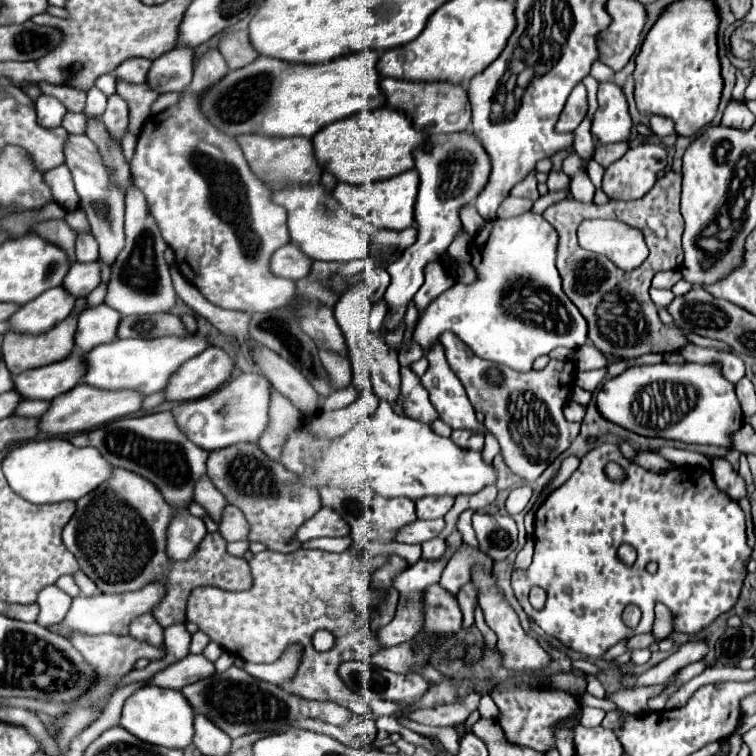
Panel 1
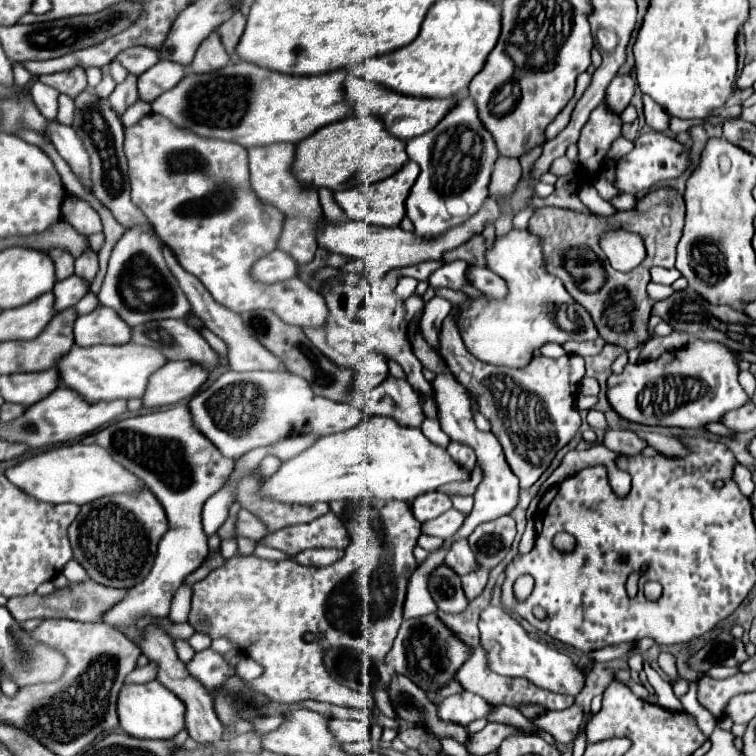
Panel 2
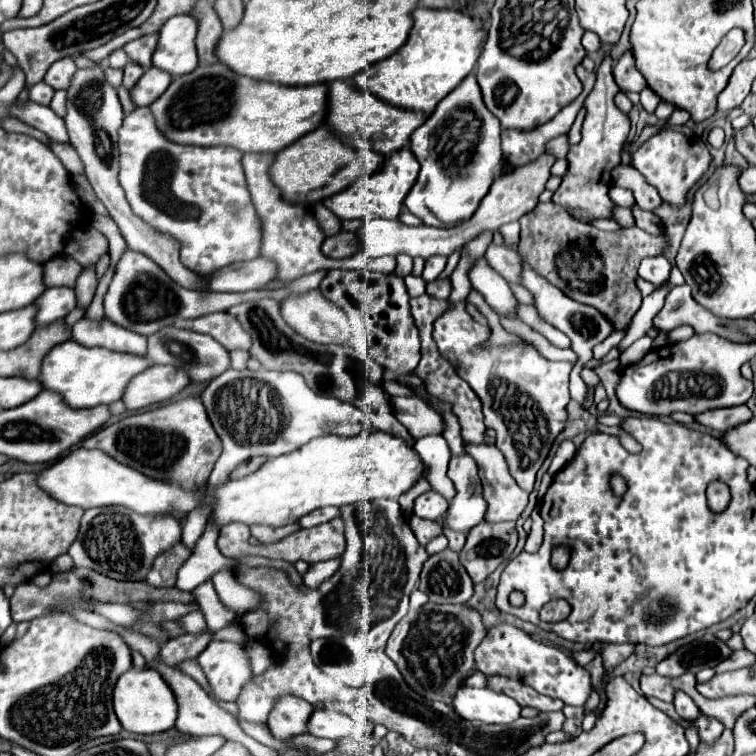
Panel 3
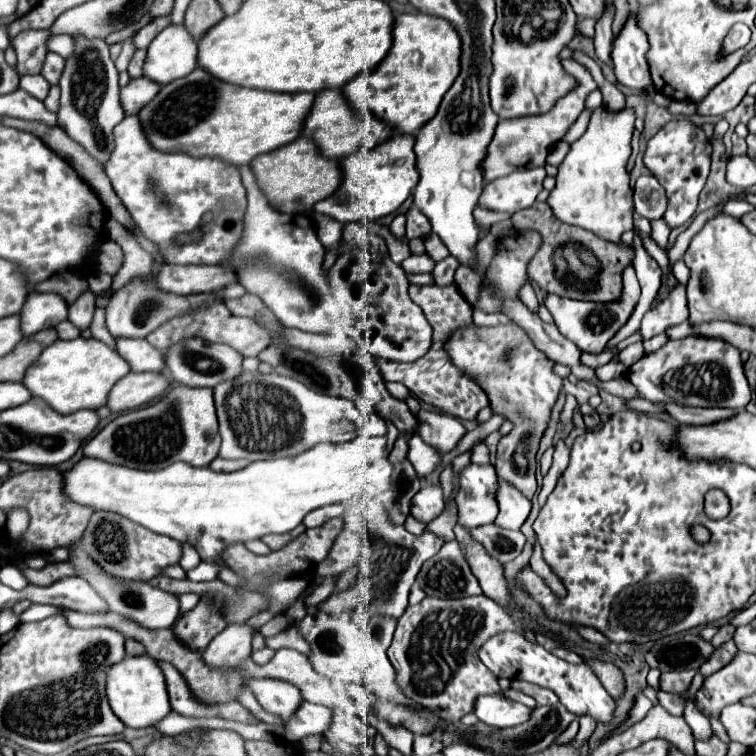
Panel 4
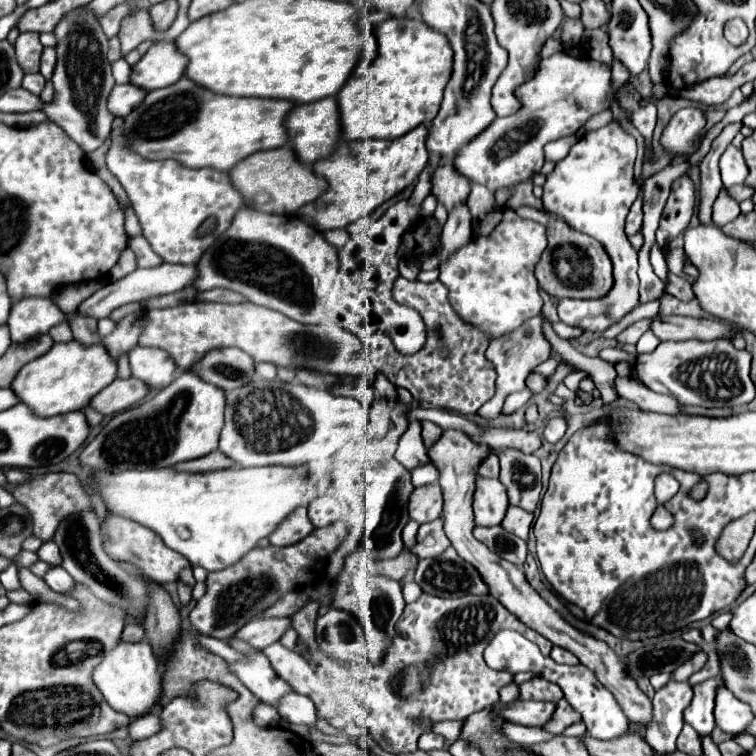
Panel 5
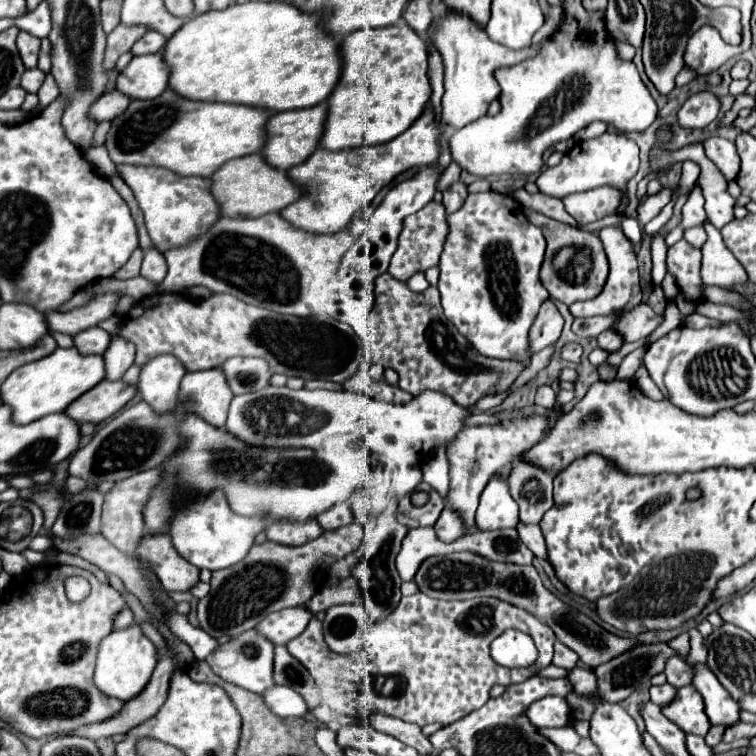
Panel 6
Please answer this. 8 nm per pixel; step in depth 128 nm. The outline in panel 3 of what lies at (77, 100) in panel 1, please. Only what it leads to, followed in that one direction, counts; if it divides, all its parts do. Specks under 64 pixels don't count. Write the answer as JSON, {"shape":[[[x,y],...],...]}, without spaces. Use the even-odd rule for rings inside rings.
{"shape":[[[62,58],[56,64],[52,64],[44,76],[44,82],[50,84],[54,90],[66,90],[72,78],[72,72],[76,72],[76,66],[72,58]]]}

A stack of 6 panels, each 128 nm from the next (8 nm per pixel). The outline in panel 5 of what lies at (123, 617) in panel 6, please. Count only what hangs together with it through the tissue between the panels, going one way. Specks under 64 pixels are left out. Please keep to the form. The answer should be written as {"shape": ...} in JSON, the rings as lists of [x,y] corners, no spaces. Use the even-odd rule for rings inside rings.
{"shape":[[[126,624],[124,630],[122,630],[122,640],[126,640],[126,642],[138,642],[138,640],[144,640],[144,628],[134,626],[134,624]]]}

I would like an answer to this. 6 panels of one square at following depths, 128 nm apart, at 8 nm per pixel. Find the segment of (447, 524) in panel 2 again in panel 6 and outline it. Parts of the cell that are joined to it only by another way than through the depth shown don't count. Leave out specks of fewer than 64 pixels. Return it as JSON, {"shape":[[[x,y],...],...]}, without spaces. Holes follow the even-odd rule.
{"shape":[[[492,478],[484,494],[480,496],[478,506],[478,528],[480,530],[500,530],[500,528],[516,528],[520,522],[518,504],[512,500],[508,492],[508,484],[504,480]]]}

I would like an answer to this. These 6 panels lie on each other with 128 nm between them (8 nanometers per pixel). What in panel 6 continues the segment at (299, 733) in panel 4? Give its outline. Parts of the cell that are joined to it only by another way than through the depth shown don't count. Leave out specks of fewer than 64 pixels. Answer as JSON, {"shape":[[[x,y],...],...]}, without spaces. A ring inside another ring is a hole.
{"shape":[[[278,684],[270,686],[268,690],[264,690],[262,700],[270,708],[270,712],[274,712],[276,716],[282,716],[282,718],[304,716],[308,712],[302,696],[286,686],[278,686]]]}

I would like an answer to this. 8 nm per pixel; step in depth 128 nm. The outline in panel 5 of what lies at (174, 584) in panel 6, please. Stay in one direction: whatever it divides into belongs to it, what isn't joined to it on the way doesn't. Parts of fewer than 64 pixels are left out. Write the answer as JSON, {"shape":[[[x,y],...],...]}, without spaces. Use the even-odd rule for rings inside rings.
{"shape":[[[110,516],[110,518],[102,520],[102,532],[104,532],[104,550],[108,556],[136,564],[136,568],[140,568],[144,574],[152,576],[152,580],[156,580],[158,584],[178,582],[180,572],[186,566],[190,566],[188,560],[184,560],[184,556],[180,556],[178,552],[168,548],[154,530],[150,530],[138,522],[126,520],[122,516]]]}

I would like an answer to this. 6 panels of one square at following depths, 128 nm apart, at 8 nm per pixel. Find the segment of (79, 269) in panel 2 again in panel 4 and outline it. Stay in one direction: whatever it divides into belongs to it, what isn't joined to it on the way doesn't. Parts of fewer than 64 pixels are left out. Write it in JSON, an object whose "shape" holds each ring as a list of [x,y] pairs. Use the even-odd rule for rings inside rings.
{"shape":[[[84,292],[72,306],[70,306],[70,314],[68,314],[68,320],[80,328],[80,330],[88,330],[90,328],[90,322],[94,318],[94,292]]]}

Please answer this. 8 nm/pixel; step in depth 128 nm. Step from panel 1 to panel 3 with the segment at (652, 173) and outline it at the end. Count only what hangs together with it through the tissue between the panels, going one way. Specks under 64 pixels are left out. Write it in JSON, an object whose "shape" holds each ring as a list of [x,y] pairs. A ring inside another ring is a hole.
{"shape":[[[662,130],[650,140],[646,140],[634,152],[634,168],[652,186],[658,188],[662,200],[670,204],[674,210],[680,210],[686,204],[688,192],[708,172],[710,162],[712,162],[712,156],[708,152],[708,146],[700,138],[688,138],[680,130]]]}

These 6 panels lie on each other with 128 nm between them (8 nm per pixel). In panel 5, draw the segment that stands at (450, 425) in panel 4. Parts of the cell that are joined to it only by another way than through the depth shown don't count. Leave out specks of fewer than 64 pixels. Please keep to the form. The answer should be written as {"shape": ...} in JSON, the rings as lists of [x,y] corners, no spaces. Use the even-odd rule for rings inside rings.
{"shape":[[[444,430],[442,438],[430,448],[430,460],[434,462],[434,466],[440,472],[440,488],[444,494],[444,532],[448,536],[448,540],[452,542],[454,550],[468,560],[470,564],[474,564],[478,568],[478,572],[484,576],[484,580],[488,580],[488,588],[492,588],[492,596],[496,596],[512,614],[516,614],[526,626],[534,628],[536,632],[540,632],[544,638],[552,640],[556,646],[570,650],[574,656],[578,656],[578,660],[588,666],[592,672],[596,672],[600,684],[604,684],[616,698],[616,702],[620,704],[622,712],[628,716],[630,722],[640,722],[644,726],[648,726],[654,718],[652,714],[652,702],[650,698],[636,686],[636,682],[628,680],[628,676],[624,676],[624,662],[614,654],[614,650],[608,648],[606,642],[600,642],[592,636],[584,636],[582,632],[578,632],[574,626],[570,626],[524,578],[524,572],[506,562],[504,558],[496,556],[494,552],[490,552],[488,548],[484,548],[482,542],[478,542],[472,536],[472,528],[474,524],[474,510],[472,510],[472,500],[474,500],[474,492],[476,492],[476,480],[478,480],[478,468],[480,464],[492,454],[492,448],[486,444],[478,444],[474,440],[470,440],[464,432],[460,430]]]}

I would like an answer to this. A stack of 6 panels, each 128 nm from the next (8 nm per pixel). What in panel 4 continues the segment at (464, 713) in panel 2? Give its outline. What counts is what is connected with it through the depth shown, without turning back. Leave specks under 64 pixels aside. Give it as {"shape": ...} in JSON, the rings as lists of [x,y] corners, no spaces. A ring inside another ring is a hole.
{"shape":[[[504,694],[500,696],[480,696],[476,700],[476,716],[480,722],[496,726],[496,728],[510,728],[522,722],[528,722],[532,716],[532,708],[508,700]]]}

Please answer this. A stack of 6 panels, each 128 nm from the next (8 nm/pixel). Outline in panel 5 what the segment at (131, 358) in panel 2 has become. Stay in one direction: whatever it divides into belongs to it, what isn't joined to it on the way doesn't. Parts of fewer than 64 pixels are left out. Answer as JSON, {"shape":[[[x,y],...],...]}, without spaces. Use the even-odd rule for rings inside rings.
{"shape":[[[74,340],[68,344],[54,344],[44,356],[22,366],[10,384],[14,394],[24,402],[36,416],[48,418],[56,414],[66,414],[82,410],[94,394],[106,388],[116,378],[116,362],[110,358],[102,344],[82,346]]]}

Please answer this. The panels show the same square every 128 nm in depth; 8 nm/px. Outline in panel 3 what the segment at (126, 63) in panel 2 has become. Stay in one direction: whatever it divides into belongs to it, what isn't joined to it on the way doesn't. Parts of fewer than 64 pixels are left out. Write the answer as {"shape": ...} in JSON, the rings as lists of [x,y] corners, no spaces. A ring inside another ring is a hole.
{"shape":[[[158,32],[154,34],[146,34],[142,38],[136,38],[132,42],[128,42],[124,46],[124,52],[130,56],[130,60],[150,68],[152,66],[152,52],[154,52],[154,46],[158,42]]]}

